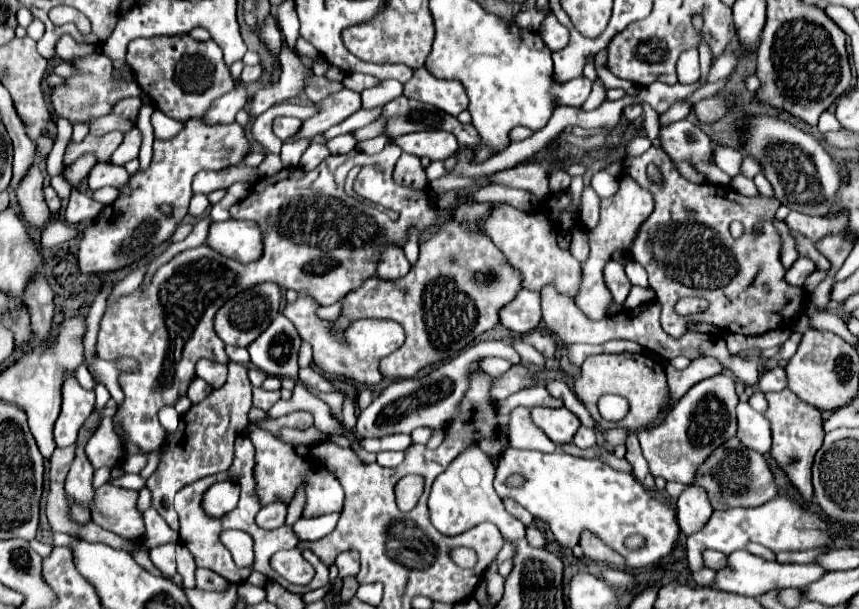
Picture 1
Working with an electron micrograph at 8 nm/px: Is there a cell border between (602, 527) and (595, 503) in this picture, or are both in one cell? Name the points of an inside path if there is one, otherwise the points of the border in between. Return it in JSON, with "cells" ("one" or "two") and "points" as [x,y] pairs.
{"cells":"one","points":[[596,517]]}

